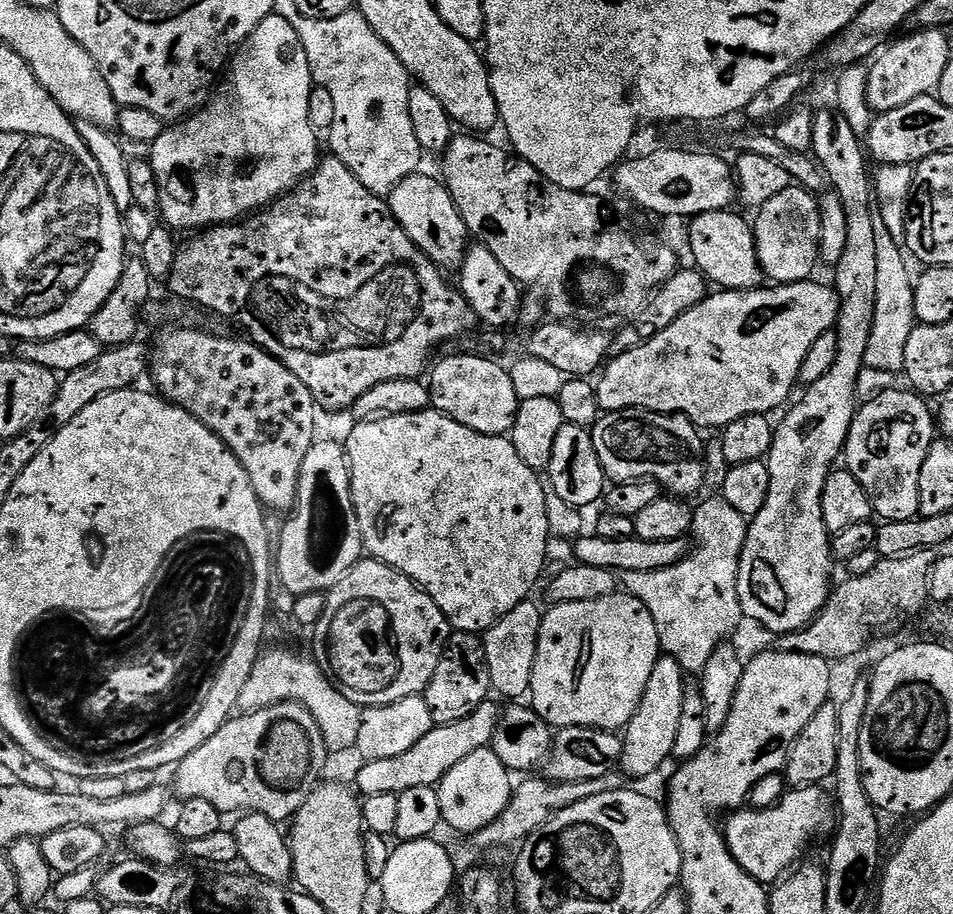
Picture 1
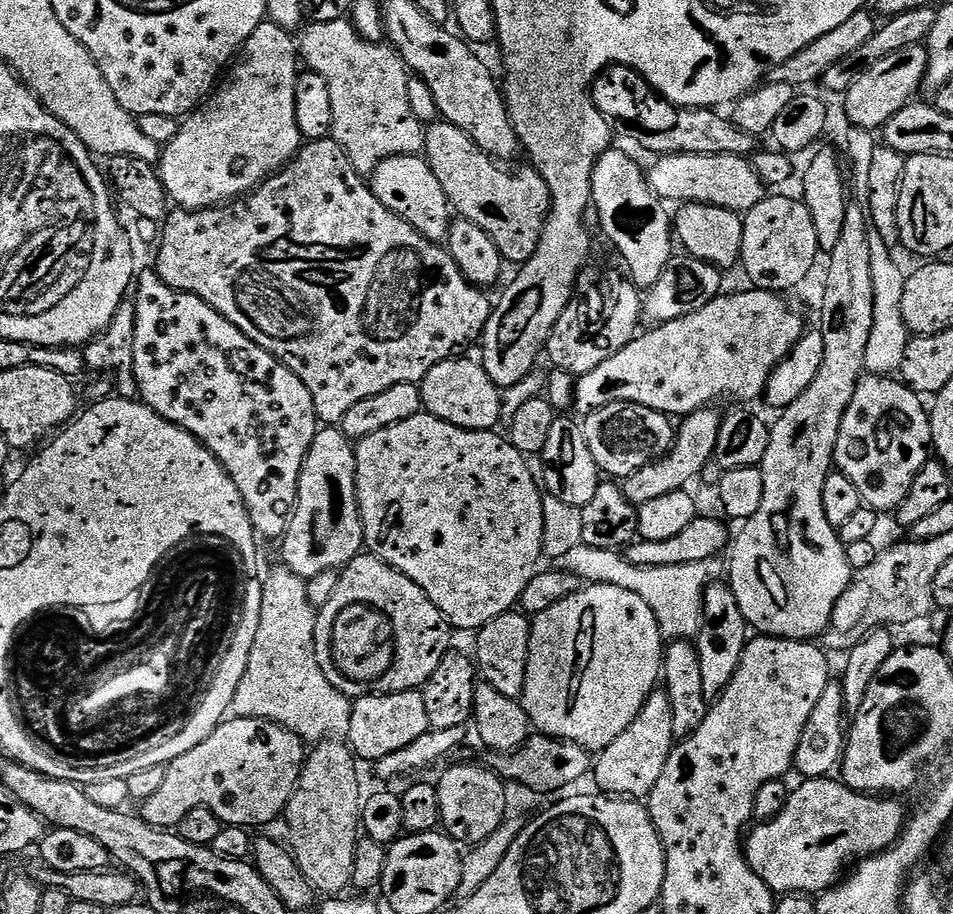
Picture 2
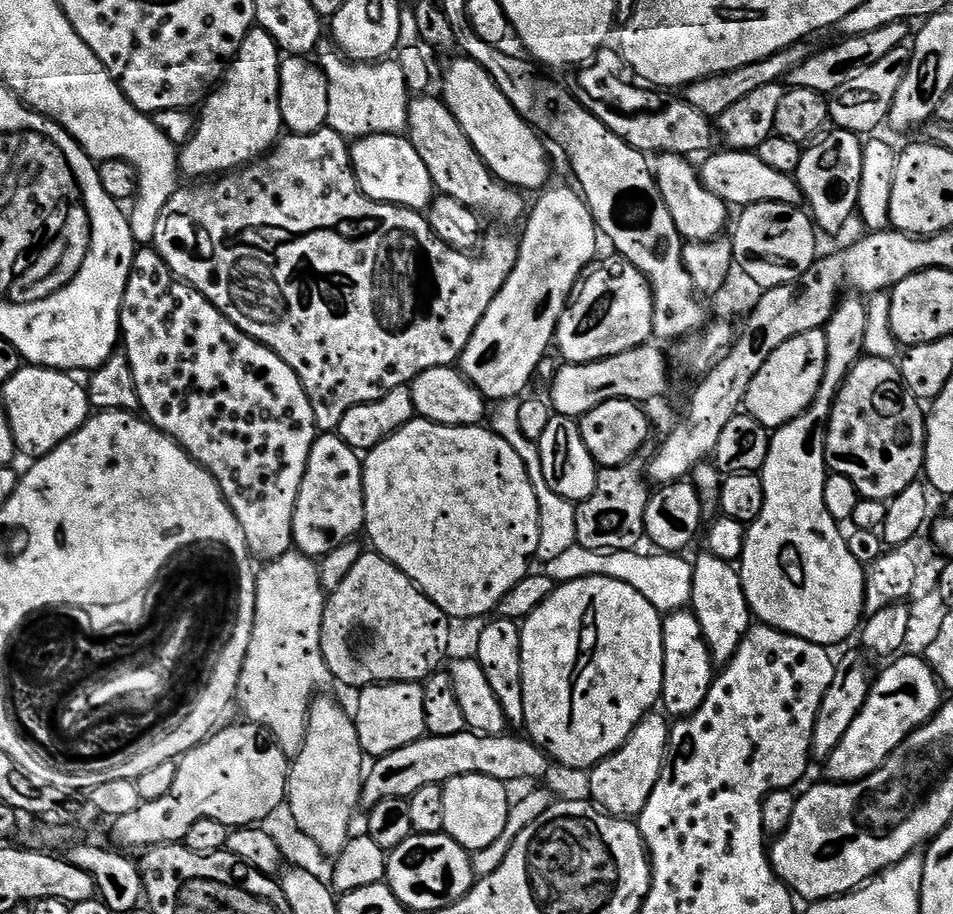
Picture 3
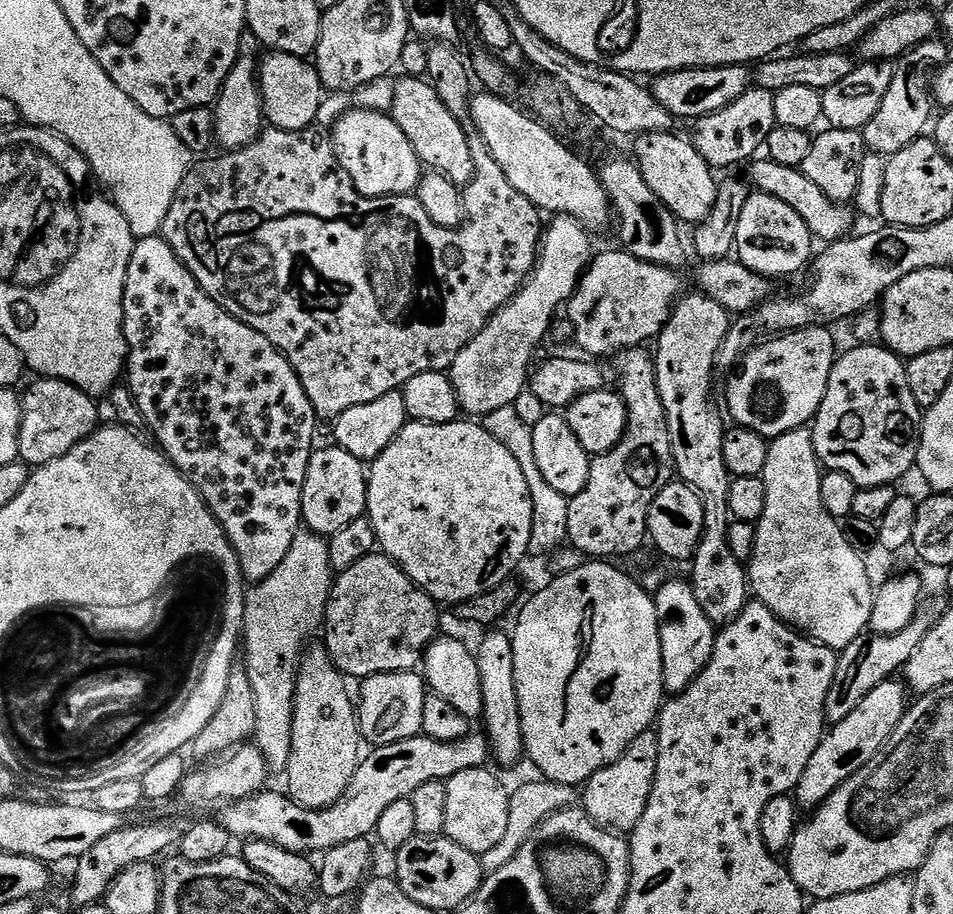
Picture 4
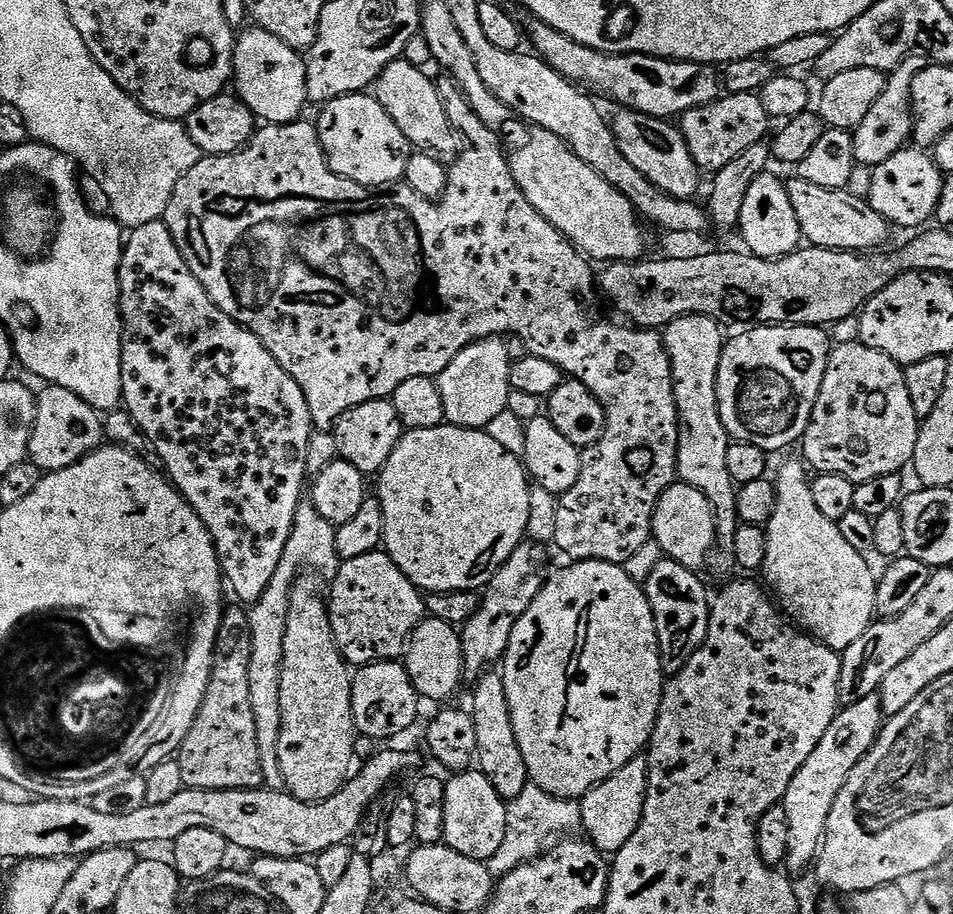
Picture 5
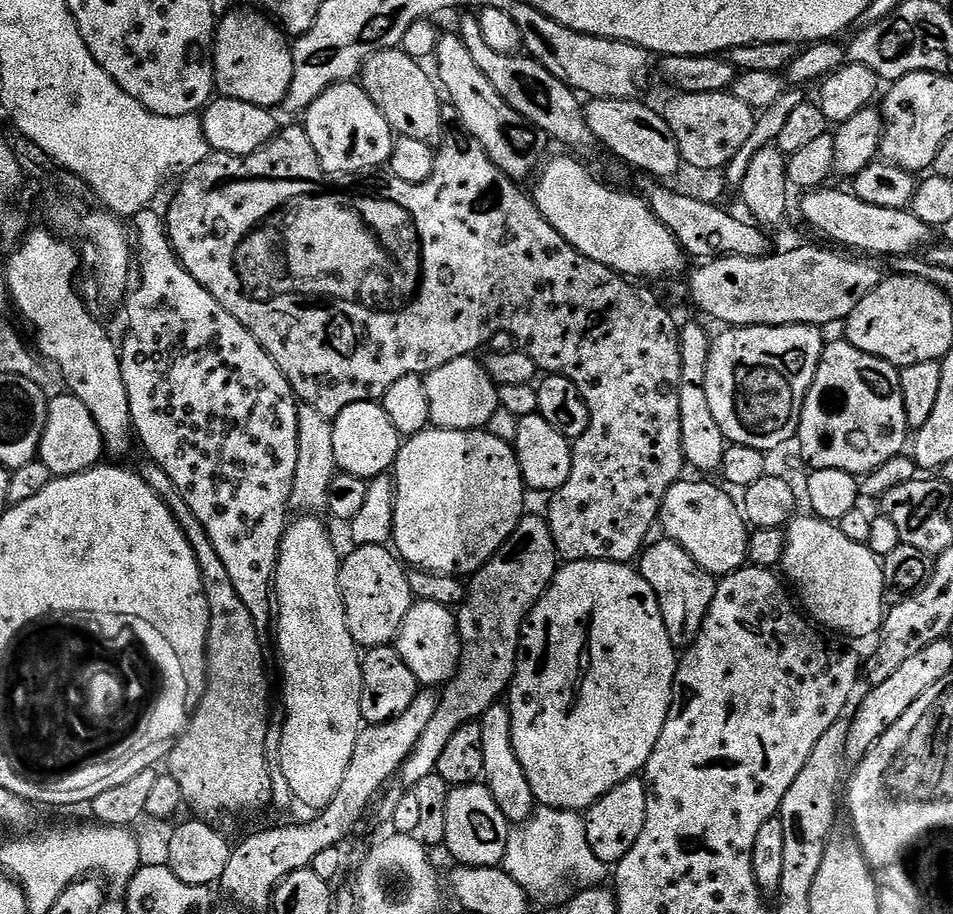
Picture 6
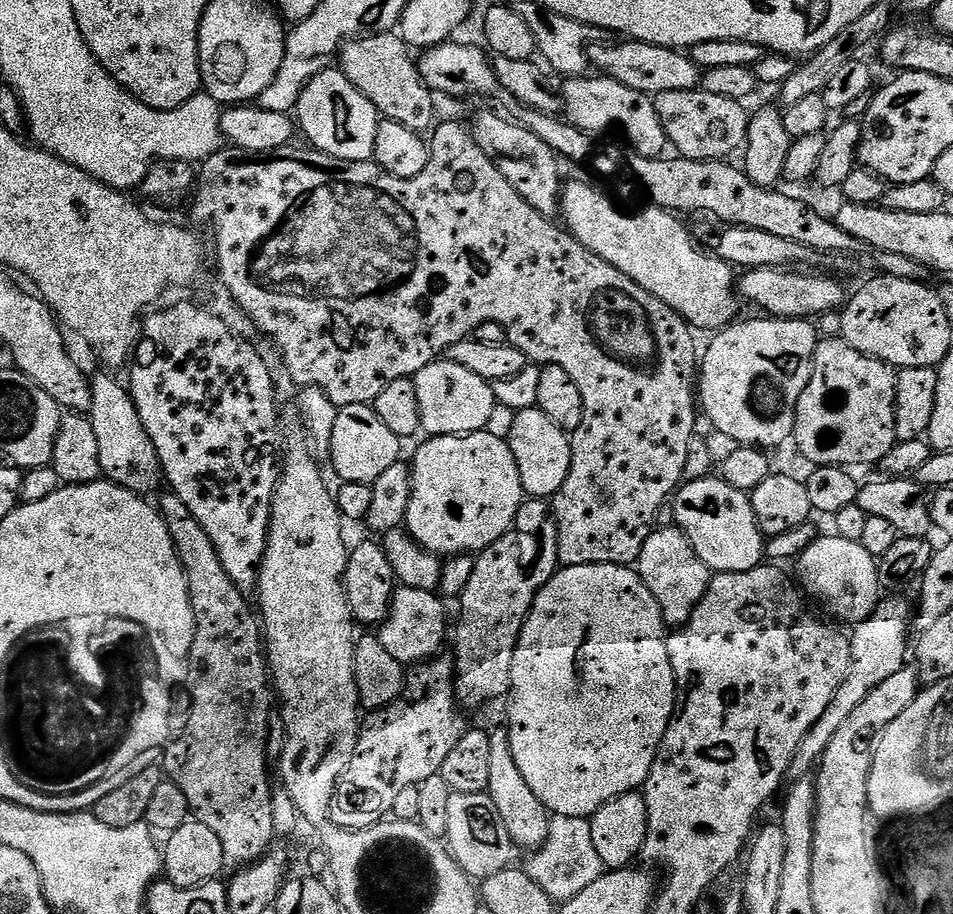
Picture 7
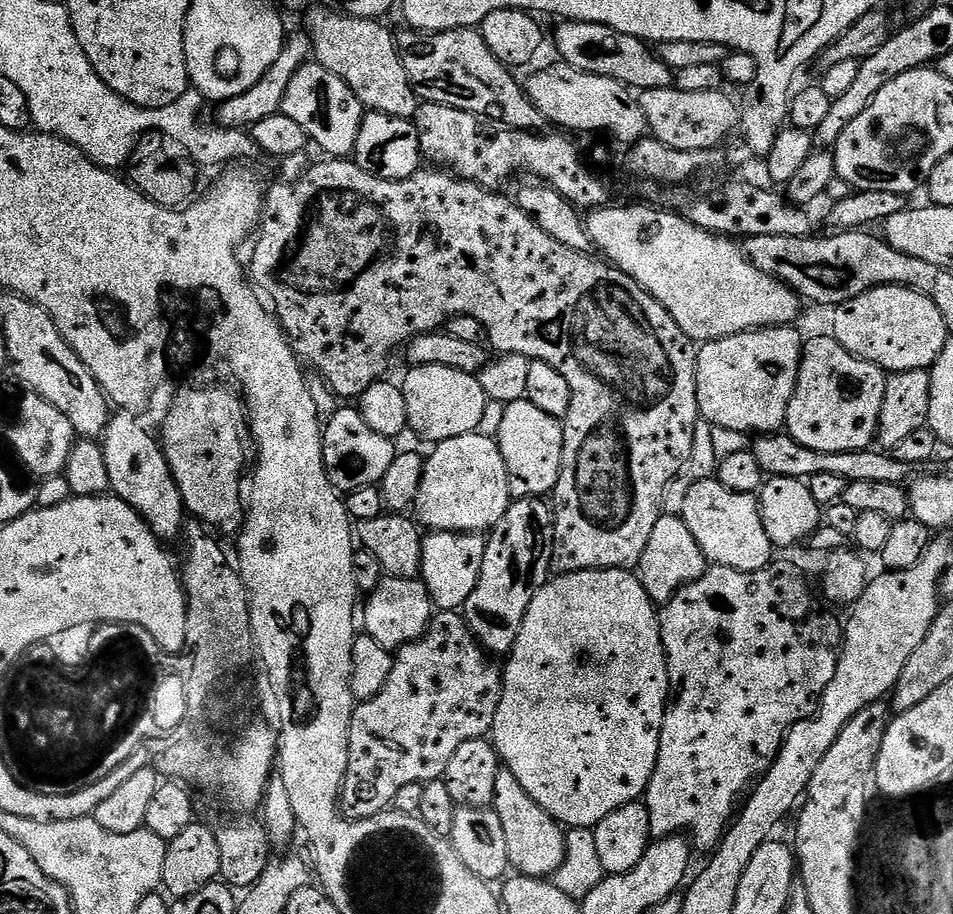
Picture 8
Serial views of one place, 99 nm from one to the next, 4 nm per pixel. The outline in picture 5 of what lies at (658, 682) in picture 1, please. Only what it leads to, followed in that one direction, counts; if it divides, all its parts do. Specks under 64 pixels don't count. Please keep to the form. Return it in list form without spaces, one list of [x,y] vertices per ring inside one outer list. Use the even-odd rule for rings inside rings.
[[[637,758],[626,762],[618,774],[606,778],[598,786],[594,786],[587,794],[581,796],[580,828],[583,835],[605,854],[614,854],[634,838],[634,830],[642,822],[642,814],[646,806],[646,794],[648,793],[648,761]]]

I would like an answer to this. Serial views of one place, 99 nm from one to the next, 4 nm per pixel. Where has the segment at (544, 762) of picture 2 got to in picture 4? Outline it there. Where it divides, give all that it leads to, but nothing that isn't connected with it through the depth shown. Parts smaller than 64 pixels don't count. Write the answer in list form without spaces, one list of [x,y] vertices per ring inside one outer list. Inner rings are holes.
[[[469,734],[464,740],[458,742],[438,742],[426,735],[406,738],[402,742],[393,744],[381,744],[371,749],[372,753],[361,759],[354,778],[350,778],[350,786],[328,808],[303,808],[295,804],[283,791],[268,792],[261,790],[255,796],[248,796],[245,800],[235,800],[233,804],[227,805],[219,813],[218,819],[224,825],[226,831],[237,841],[247,842],[249,840],[265,840],[274,846],[282,846],[282,850],[290,850],[301,854],[323,854],[330,851],[334,846],[342,846],[342,842],[354,842],[371,837],[378,826],[378,818],[390,805],[399,800],[407,800],[426,782],[443,780],[447,782],[451,776],[462,770],[471,768],[482,768],[489,763],[490,753],[488,751],[488,737],[483,734]]]

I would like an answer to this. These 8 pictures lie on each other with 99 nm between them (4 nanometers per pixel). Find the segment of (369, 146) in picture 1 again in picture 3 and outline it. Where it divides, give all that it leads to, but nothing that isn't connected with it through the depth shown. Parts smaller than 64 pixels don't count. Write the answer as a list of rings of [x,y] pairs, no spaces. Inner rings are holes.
[[[324,46],[319,49],[318,63],[328,80],[328,93],[330,94],[330,114],[327,127],[333,128],[337,134],[345,138],[399,136],[407,129],[410,93],[406,74],[402,74],[402,66],[395,59],[389,58],[370,64],[349,62],[335,47]]]

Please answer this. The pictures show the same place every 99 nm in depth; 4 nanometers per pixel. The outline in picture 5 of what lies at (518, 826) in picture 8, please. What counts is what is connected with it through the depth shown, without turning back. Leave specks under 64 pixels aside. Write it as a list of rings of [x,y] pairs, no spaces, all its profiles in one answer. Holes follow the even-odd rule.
[[[489,670],[483,673],[475,684],[470,711],[474,718],[474,730],[478,733],[478,771],[487,778],[490,786],[494,786],[494,790],[498,790],[500,797],[509,802],[517,798],[530,781],[526,758],[522,758],[522,750],[518,750],[518,738],[514,738],[514,722],[510,718],[510,706],[506,702],[504,678],[499,671]]]

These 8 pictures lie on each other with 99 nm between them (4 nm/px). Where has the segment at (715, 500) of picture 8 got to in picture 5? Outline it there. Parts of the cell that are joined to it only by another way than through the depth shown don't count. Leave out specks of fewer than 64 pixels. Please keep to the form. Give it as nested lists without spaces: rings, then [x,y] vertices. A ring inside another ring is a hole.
[[[683,482],[672,483],[656,503],[652,515],[652,540],[664,551],[661,553],[667,559],[676,560],[687,568],[700,570],[708,560],[708,551],[713,551],[716,542],[716,519],[706,494]]]

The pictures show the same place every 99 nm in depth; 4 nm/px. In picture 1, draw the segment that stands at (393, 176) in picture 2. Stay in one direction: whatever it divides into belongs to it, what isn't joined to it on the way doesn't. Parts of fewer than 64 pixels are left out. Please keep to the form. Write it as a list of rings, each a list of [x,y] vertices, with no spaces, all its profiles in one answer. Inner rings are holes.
[[[417,174],[406,177],[399,186],[386,197],[392,209],[392,217],[406,230],[406,234],[430,258],[430,262],[440,265],[441,269],[459,270],[470,247],[470,233],[448,187],[432,176]]]

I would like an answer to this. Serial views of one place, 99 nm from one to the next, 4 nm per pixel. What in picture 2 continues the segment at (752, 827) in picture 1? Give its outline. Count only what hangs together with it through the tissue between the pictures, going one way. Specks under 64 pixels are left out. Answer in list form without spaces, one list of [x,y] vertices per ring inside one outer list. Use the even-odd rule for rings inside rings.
[[[836,778],[805,779],[800,783],[804,784],[789,791],[786,806],[774,819],[757,823],[746,836],[748,865],[754,870],[754,874],[758,874],[758,878],[762,878],[762,882],[768,884],[773,893],[827,892],[829,888],[837,887],[845,873],[857,862],[867,859],[868,856],[877,856],[892,847],[892,843],[900,837],[900,831],[904,829],[906,811],[896,801],[899,799],[891,795],[855,792]]]

